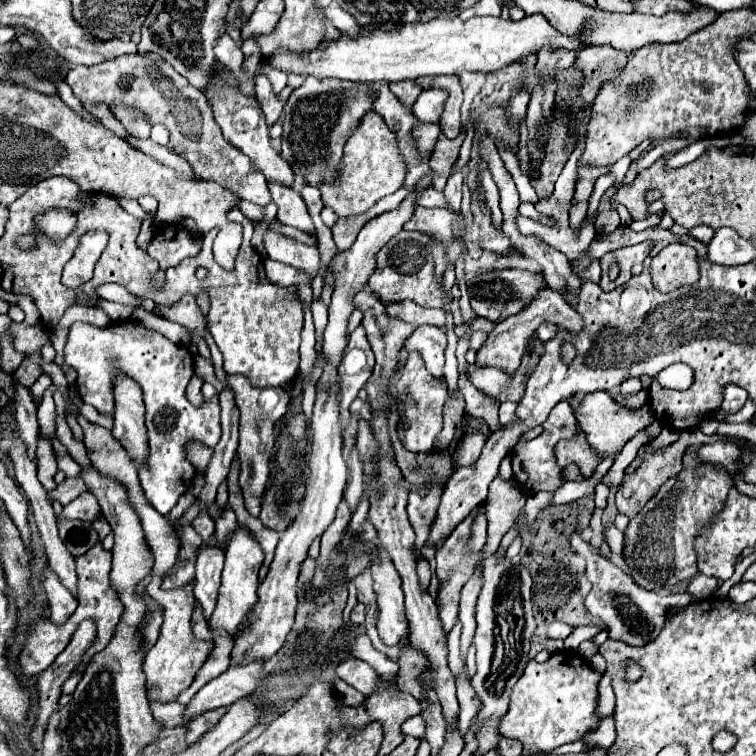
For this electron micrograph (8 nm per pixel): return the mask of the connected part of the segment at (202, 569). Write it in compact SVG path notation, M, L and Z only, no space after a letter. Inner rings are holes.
M206 548L200 552L196 560L196 586L194 596L204 608L207 623L216 604L218 588L220 588L220 572L224 564L224 552L218 548Z

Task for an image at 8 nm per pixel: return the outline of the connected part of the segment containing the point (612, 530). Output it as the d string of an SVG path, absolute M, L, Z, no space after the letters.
M608 522L606 526L604 526L604 536L606 536L606 544L610 546L610 550L612 550L612 560L620 566L620 568L624 568L626 570L626 566L624 566L624 560L622 560L622 548L624 548L624 534L612 524L612 522Z

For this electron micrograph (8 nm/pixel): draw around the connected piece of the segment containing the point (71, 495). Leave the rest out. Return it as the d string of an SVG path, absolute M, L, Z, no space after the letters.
M66 478L62 484L56 486L56 490L50 490L50 492L46 492L46 494L48 494L48 500L50 500L50 502L58 500L62 506L66 506L66 504L70 504L82 490L88 490L82 478Z

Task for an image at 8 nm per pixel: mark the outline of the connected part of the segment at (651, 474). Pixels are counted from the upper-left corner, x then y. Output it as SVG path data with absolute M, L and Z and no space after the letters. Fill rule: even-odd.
M690 428L690 430L682 430L680 432L680 438L670 444L668 448L660 450L660 452L650 452L650 450L644 450L640 448L638 454L642 454L642 466L636 470L636 474L632 474L630 478L624 478L618 492L616 492L616 506L622 514L626 514L628 518L634 518L642 508L644 504L652 498L652 494L656 494L656 490L672 476L676 476L680 470L682 470L682 456L684 456L684 450L692 444L710 444L717 441L732 441L735 442L738 446L746 446L746 440L738 440L738 438L733 436L721 435L721 434L712 434L705 435L700 432L700 428Z

